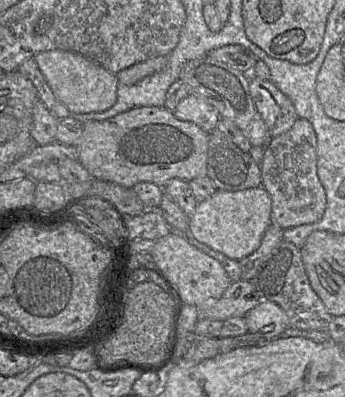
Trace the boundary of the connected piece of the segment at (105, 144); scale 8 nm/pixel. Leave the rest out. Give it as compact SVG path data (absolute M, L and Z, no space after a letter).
M164 106L136 107L106 120L83 122L83 132L77 144L78 161L96 179L133 188L139 182L154 183L159 187L172 178L190 182L207 176L209 133L192 122L178 120Z

